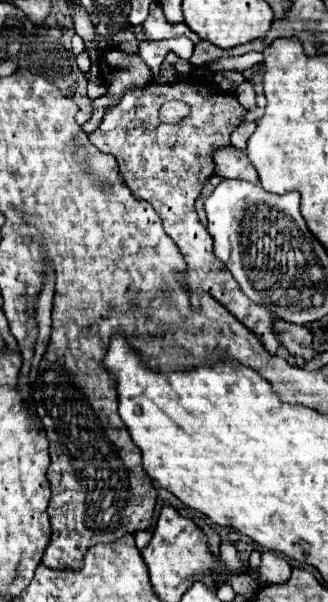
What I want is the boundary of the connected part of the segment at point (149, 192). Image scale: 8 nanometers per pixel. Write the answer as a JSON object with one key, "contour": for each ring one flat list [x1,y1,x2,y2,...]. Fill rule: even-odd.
{"contour":[[169,53,167,59,163,61,161,65,161,75,159,79,151,81,145,89,133,89,129,93,125,93,125,97,109,109,105,121,101,123,101,127,89,135,89,141,101,149,103,153,111,153,117,163,119,163,119,171,127,183,127,187,131,189,131,193,137,197,137,199,143,199,147,203,153,205,153,209,157,211,157,215,161,217,161,223,163,223,163,229,165,233,175,241,175,245,179,247,181,255,185,257,185,263,187,263,187,273,183,277,183,281,193,289,193,293,197,295,197,299,203,295,203,293,209,293,215,301,219,301,239,323,243,323,251,333,255,333,265,349,275,355,277,353,277,347,279,347,279,341,277,341,277,333,271,329,271,323,273,323,273,315,267,313,267,309,263,309,263,305,255,305,251,299,245,297,245,293,239,289,237,281,231,277,229,269,223,265,223,261,219,261,213,253,213,237,207,233,207,229,201,225,197,213,195,213,195,199,199,197,205,181,213,175,213,153,219,149,219,147,227,147,229,145,229,135,231,135,231,129,237,127,239,119,247,113,245,107,239,105,239,101,231,95,219,95,219,93,213,93,211,89,199,89,197,83,189,83,189,81,183,81,177,73,175,73,175,67,173,63,177,61,177,55,175,53],[171,99,179,99,179,101,185,101,189,107,191,107,191,117,183,119,181,123,177,125,167,125,167,123,161,123,159,121,159,107,165,103,165,101,171,101]]}

